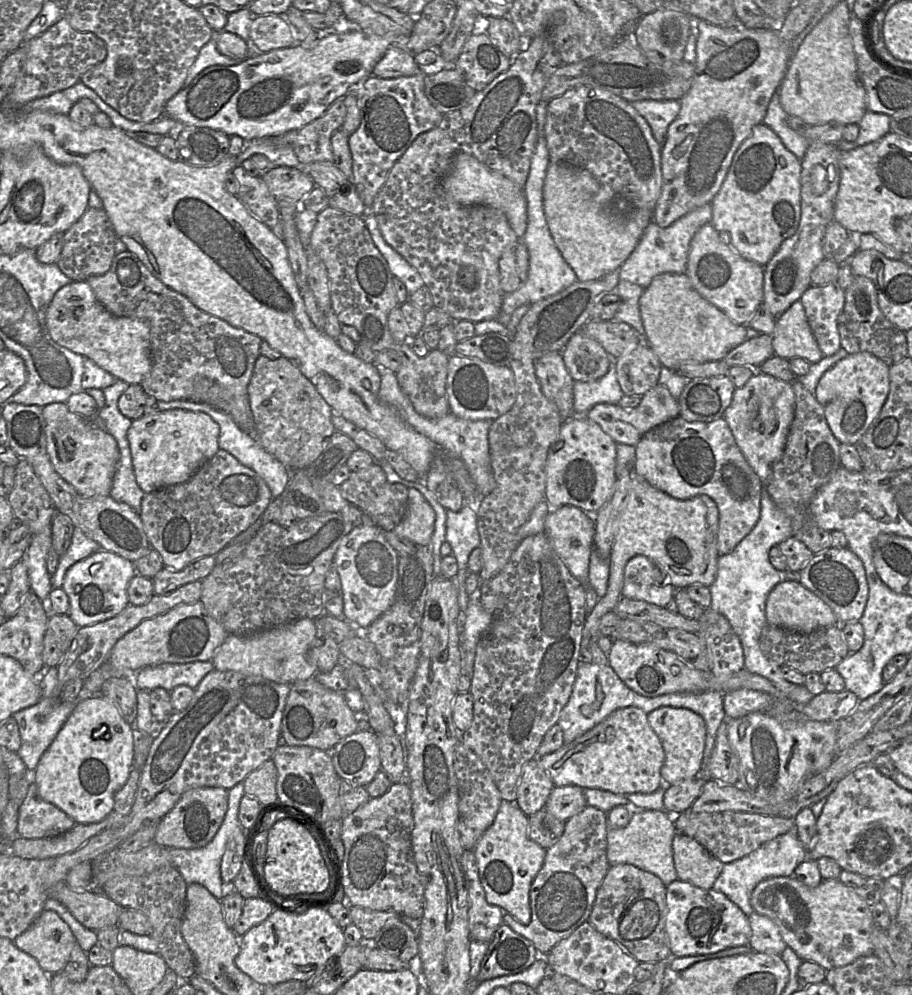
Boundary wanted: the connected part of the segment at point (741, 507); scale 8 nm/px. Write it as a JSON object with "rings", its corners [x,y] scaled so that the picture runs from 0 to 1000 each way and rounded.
{"rings":[[[742,418],[708,435],[696,448],[694,477],[743,503],[777,498],[787,512],[786,552],[788,559],[806,552],[832,522],[838,486],[817,461],[792,419],[780,424],[754,424]]]}

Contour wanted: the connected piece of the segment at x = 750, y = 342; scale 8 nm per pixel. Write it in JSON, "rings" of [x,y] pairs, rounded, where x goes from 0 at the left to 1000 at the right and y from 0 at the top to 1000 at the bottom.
{"rings":[[[833,336],[830,339],[818,341],[803,351],[794,362],[799,369],[820,368],[828,371],[849,357],[846,337]]]}

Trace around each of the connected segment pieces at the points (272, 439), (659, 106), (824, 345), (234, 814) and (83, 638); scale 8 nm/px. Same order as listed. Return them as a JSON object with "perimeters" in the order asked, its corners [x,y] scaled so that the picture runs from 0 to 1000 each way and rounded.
{"perimeters":[[[[287,356],[284,357],[284,359],[280,364],[275,382],[272,387],[272,398],[273,398],[274,410],[280,424],[279,438],[283,441],[283,444],[291,453],[293,453],[295,456],[302,459],[318,473],[329,472],[341,467],[353,455],[359,441],[368,433],[364,425],[364,419],[366,415],[363,409],[350,396],[350,394],[342,386],[342,384],[330,375],[330,373],[327,371],[326,368],[323,368],[322,365],[320,365],[311,358],[308,358],[302,362],[296,362],[295,360],[288,358]]],[[[701,101],[691,105],[708,120],[716,138],[726,147],[730,141],[734,126],[746,113],[746,101]]],[[[916,282],[904,287],[888,287],[877,301],[904,359],[914,357],[922,350],[919,320],[927,305],[925,292]]],[[[266,786],[260,787],[250,794],[250,812],[245,826],[235,842],[224,851],[202,853],[186,852],[188,869],[201,880],[205,888],[218,887],[229,894],[238,904],[243,905],[248,897],[248,889],[242,883],[242,863],[255,836],[264,829],[261,823],[262,809],[269,799]]],[[[221,584],[208,585],[181,598],[169,597],[166,602],[157,608],[150,609],[141,607],[134,615],[124,621],[86,631],[77,650],[70,657],[65,668],[61,669],[64,673],[64,702],[67,704],[67,695],[73,685],[81,681],[94,682],[101,675],[116,665],[127,645],[150,630],[155,625],[180,617],[196,607],[211,607],[219,604],[220,595]]]]}

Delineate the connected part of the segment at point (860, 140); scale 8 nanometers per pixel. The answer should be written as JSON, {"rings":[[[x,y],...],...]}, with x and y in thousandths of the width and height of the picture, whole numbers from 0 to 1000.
{"rings":[[[950,112],[941,124],[942,135],[936,143],[922,141],[917,145],[921,153],[929,153],[948,145],[959,143],[976,133],[977,118],[955,112]]]}

